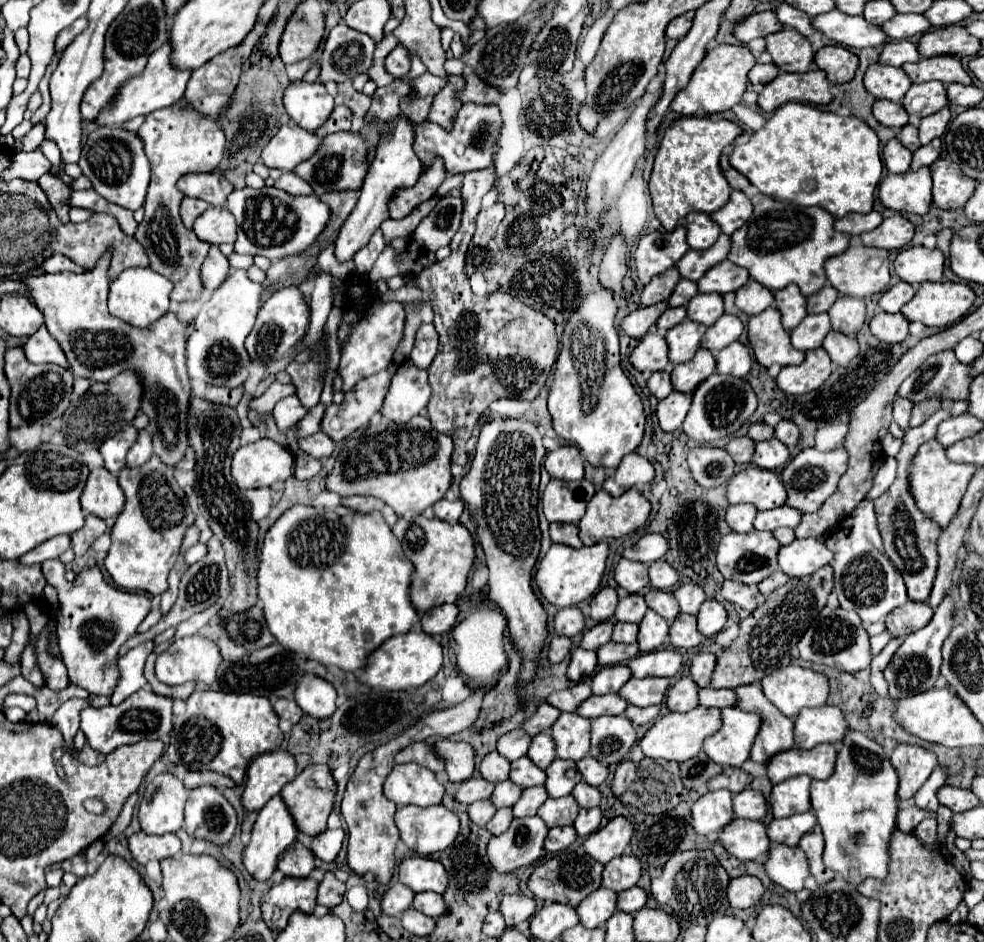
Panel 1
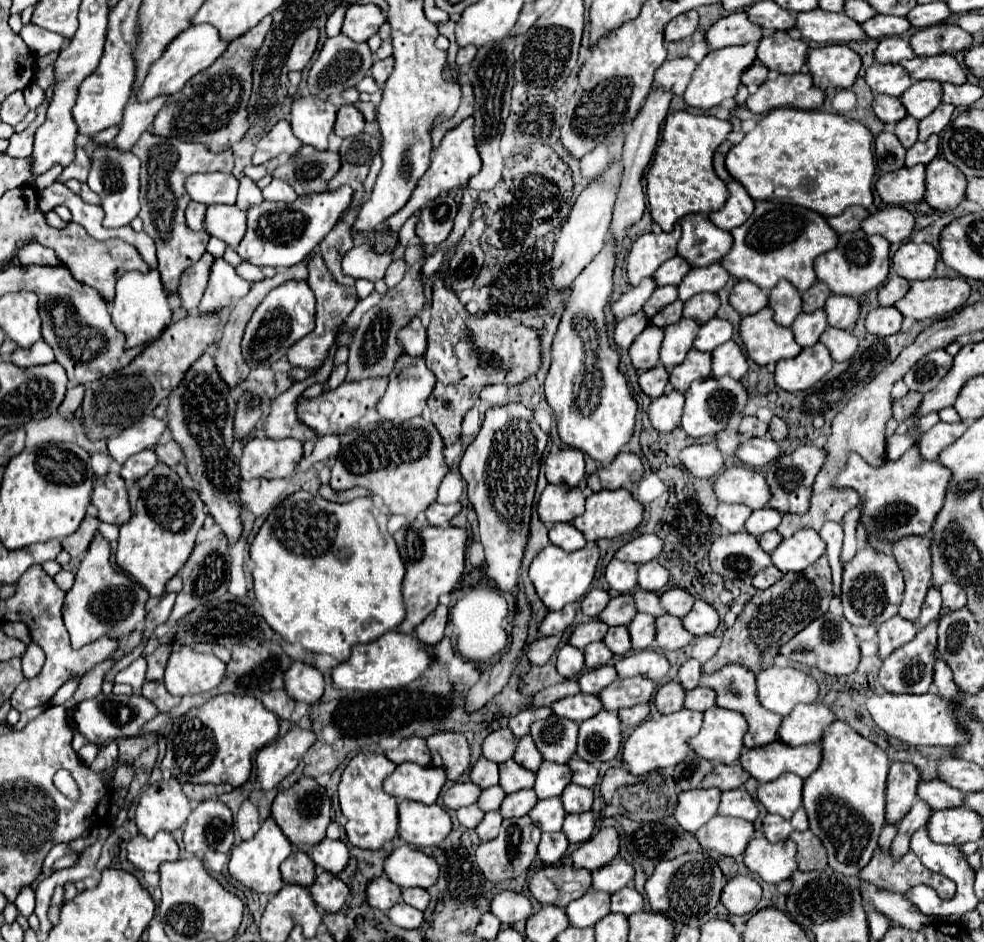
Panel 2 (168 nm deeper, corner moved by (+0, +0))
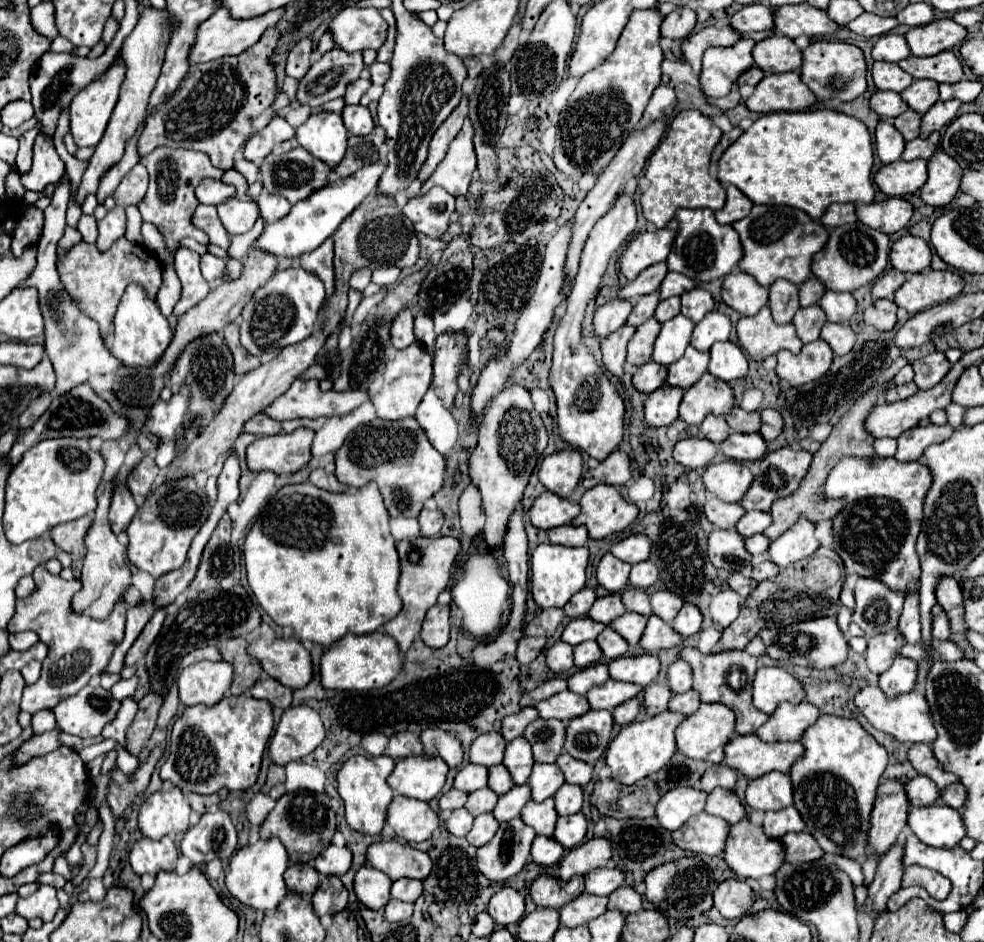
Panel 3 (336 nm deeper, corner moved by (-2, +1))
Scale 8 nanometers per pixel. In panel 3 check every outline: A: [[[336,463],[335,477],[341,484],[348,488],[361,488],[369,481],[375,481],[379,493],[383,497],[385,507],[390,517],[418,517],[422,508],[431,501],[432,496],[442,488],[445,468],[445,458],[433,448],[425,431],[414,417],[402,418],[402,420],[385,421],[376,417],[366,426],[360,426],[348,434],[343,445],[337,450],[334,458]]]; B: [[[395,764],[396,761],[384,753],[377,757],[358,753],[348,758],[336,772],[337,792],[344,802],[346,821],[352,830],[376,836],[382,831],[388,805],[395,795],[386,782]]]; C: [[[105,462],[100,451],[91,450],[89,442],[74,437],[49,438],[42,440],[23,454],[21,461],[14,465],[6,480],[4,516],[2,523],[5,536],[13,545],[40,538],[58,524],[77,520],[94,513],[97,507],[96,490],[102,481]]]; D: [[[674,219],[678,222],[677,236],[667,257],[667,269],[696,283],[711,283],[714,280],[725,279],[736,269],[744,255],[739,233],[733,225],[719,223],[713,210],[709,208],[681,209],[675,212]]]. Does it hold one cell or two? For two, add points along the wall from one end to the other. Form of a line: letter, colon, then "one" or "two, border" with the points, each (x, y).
A: one
B: one
C: one
D: one

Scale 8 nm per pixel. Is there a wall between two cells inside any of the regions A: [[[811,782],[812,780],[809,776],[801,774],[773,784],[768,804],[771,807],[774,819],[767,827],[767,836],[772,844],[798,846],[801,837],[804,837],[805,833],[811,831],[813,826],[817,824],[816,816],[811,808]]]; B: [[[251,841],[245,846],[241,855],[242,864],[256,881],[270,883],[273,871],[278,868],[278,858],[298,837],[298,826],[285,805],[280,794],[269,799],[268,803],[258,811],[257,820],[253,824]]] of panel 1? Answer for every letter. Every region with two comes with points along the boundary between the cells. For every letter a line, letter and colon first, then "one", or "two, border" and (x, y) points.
A: two, border (811, 810), (799, 812), (788, 817), (774, 818)
B: one

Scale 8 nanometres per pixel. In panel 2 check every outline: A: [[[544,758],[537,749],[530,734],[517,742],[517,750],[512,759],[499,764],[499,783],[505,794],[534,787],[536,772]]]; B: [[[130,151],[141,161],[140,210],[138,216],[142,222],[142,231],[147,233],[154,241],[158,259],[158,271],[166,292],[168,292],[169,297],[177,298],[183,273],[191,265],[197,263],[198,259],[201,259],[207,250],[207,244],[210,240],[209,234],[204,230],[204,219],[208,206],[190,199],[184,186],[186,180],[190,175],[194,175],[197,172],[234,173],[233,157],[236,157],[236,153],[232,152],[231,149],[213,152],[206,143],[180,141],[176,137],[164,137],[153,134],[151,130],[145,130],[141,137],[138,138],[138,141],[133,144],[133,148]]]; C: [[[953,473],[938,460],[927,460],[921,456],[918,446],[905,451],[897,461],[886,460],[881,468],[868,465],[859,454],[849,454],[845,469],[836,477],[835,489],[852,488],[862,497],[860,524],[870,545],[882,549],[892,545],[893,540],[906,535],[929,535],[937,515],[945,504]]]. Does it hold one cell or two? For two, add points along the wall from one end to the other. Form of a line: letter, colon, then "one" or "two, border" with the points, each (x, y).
A: two, border (512, 757), (518, 764), (535, 772)
B: two, border (192, 200), (186, 207), (185, 221), (193, 230), (203, 230)
C: one

